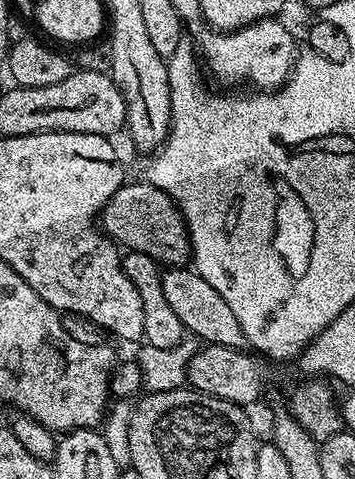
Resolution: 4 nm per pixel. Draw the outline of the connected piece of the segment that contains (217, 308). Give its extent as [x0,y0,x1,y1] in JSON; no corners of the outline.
[162,267,247,349]

